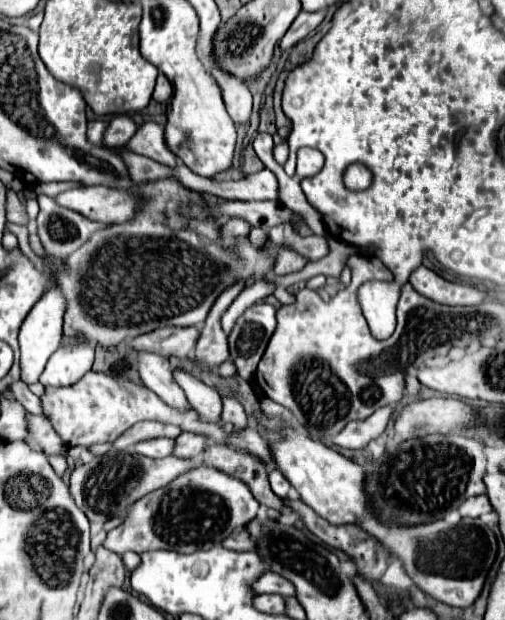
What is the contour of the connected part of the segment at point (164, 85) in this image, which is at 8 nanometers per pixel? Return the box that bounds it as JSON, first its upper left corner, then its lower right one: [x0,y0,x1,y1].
[152,74,172,102]

